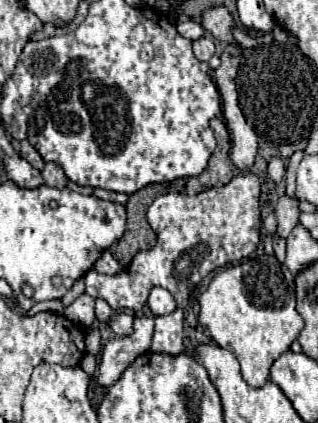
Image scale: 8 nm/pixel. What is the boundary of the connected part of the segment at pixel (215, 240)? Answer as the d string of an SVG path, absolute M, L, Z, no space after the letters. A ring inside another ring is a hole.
M246 171L236 175L228 185L218 189L206 189L198 193L194 199L182 193L168 193L154 199L148 209L148 223L154 229L158 243L150 251L140 251L128 269L110 277L102 275L96 269L90 269L84 275L86 293L102 297L108 301L112 309L132 309L140 311L148 301L148 293L152 287L166 287L174 299L178 301L178 311L168 317L156 319L152 351L178 355L184 351L182 345L182 307L188 301L192 289L202 279L200 265L204 269L218 269L226 263L240 261L248 257L260 239L260 177ZM208 257L208 261L206 261Z

